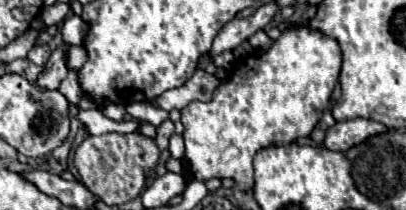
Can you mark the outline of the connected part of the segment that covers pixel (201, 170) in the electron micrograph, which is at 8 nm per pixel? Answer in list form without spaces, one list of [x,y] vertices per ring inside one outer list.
[[[307,26],[283,32],[269,50],[237,62],[231,76],[213,94],[211,102],[191,102],[181,110],[181,122],[185,124],[185,158],[191,176],[201,182],[207,182],[209,178],[231,178],[235,180],[237,190],[253,188],[255,152],[263,146],[291,144],[297,138],[309,136],[331,102],[333,88],[339,82],[339,72],[339,44],[321,32],[311,32]]]

